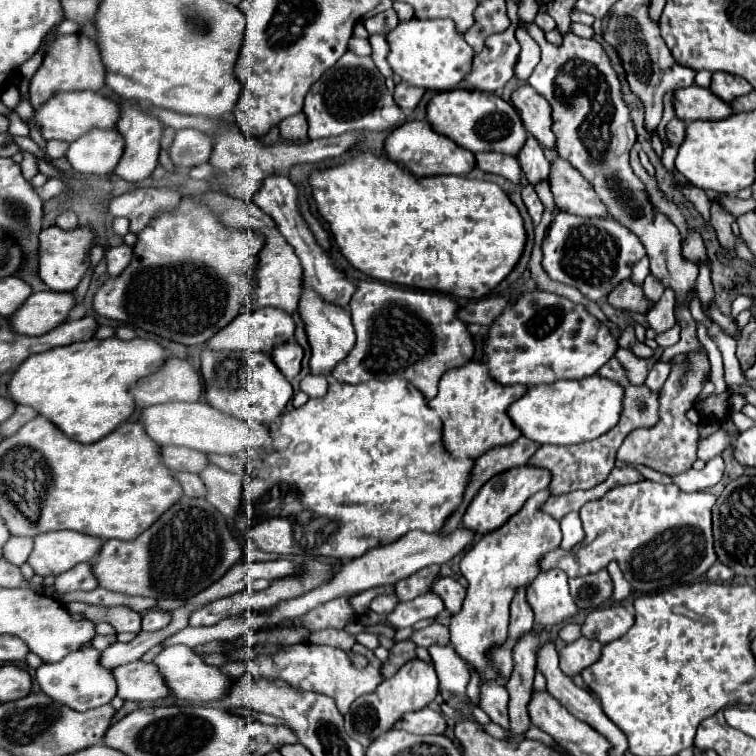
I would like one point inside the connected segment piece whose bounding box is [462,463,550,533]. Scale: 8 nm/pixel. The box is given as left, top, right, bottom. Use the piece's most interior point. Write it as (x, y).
(504, 495)

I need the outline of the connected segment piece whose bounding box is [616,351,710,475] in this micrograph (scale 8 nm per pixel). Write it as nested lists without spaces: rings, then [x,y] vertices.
[[[692,351],[686,355],[686,363],[674,363],[670,369],[670,375],[660,391],[658,403],[658,415],[660,421],[652,427],[638,427],[626,435],[622,441],[616,459],[624,463],[642,463],[650,469],[656,469],[666,475],[676,475],[682,471],[688,471],[692,463],[698,459],[696,449],[698,449],[698,425],[690,423],[686,417],[686,411],[694,407],[694,401],[698,399],[702,387],[710,379],[710,361],[706,351]]]

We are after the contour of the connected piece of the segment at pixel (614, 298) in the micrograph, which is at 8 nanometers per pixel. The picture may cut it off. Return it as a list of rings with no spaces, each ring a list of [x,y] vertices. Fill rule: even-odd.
[[[630,277],[624,279],[622,283],[618,283],[608,295],[606,301],[614,307],[614,309],[622,309],[634,315],[644,315],[648,313],[656,303],[648,301],[644,295],[642,285],[636,285]]]

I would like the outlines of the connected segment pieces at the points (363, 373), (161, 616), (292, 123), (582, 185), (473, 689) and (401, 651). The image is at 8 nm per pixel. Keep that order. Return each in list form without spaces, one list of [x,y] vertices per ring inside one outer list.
[[[354,279],[356,293],[350,301],[356,345],[350,355],[332,371],[332,377],[344,383],[362,383],[370,379],[410,379],[426,399],[438,393],[438,381],[444,371],[460,367],[474,357],[474,339],[468,325],[458,317],[460,305],[442,293],[414,291],[382,281]]]
[[[150,609],[142,615],[142,629],[146,631],[158,631],[170,623],[170,613],[160,609]]]
[[[304,113],[286,117],[284,123],[278,123],[278,129],[280,129],[280,135],[282,135],[286,141],[298,143],[298,141],[308,139],[308,125],[306,125]]]
[[[556,157],[548,175],[550,191],[560,211],[574,215],[606,215],[606,207],[586,179],[562,157]]]
[[[467,663],[467,667],[470,671],[471,679],[467,686],[466,693],[470,698],[470,700],[472,701],[472,703],[476,706],[479,706],[479,701],[480,701],[479,675],[471,665],[468,665],[468,663]]]
[[[400,641],[400,643],[396,643],[390,649],[388,659],[382,663],[382,677],[386,679],[386,677],[394,675],[396,669],[400,669],[408,659],[414,657],[414,649],[416,649],[416,645],[412,641]]]

